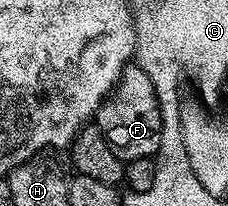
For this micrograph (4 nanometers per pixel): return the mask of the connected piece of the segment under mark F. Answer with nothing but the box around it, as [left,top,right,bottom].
[96,64,162,163]

